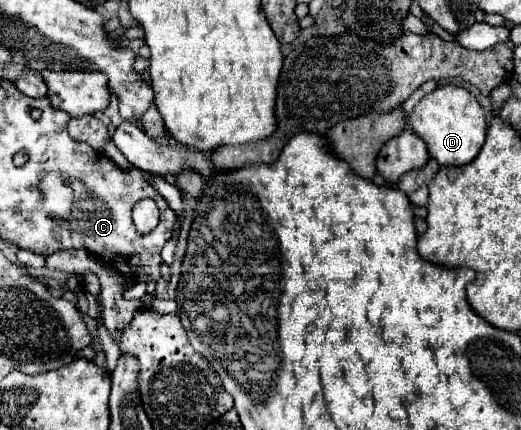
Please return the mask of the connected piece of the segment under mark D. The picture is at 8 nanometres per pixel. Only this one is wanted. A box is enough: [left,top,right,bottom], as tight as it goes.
[408,86,486,166]

